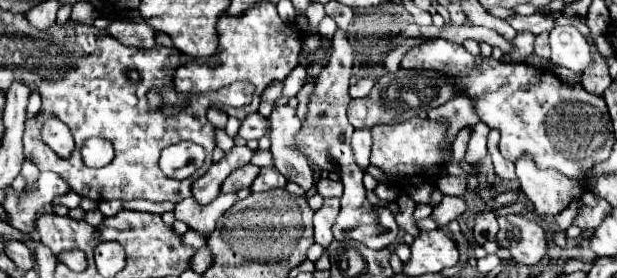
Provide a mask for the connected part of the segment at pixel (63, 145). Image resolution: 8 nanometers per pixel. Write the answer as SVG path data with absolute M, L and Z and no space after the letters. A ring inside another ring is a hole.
M50 117L42 125L42 141L56 151L58 157L68 159L74 149L74 139L70 135L70 129L56 117Z

